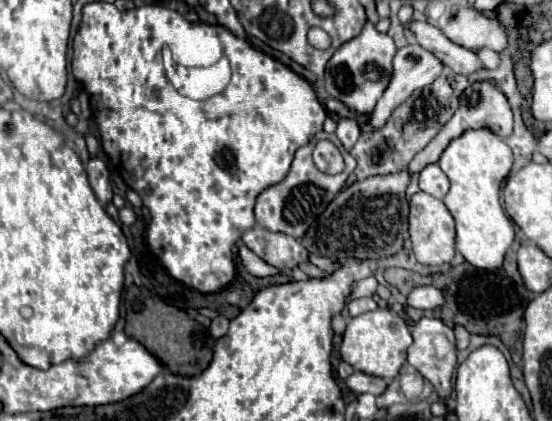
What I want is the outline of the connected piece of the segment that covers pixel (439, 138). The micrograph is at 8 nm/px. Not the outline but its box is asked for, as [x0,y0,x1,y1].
[410,80,512,172]

